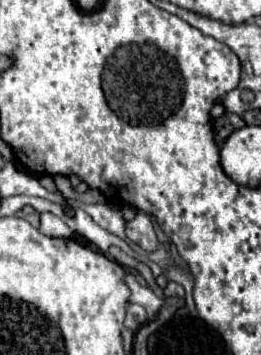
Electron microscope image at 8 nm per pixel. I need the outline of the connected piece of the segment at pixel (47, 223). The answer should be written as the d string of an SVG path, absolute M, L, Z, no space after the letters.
M49 212L41 214L41 226L39 226L39 230L43 234L55 236L55 238L69 238L69 236L73 236L73 232L67 228L67 224L61 218L57 218L57 216L49 214Z

